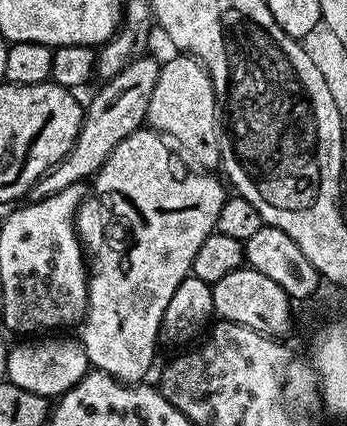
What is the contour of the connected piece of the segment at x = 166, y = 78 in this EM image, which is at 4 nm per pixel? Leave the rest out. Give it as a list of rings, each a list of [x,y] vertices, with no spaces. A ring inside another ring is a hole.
[[[175,57],[160,67],[157,84],[150,97],[147,125],[167,136],[173,143],[181,142],[200,165],[197,167],[208,172],[215,171],[220,166],[220,127],[214,84],[206,68],[195,58]]]

